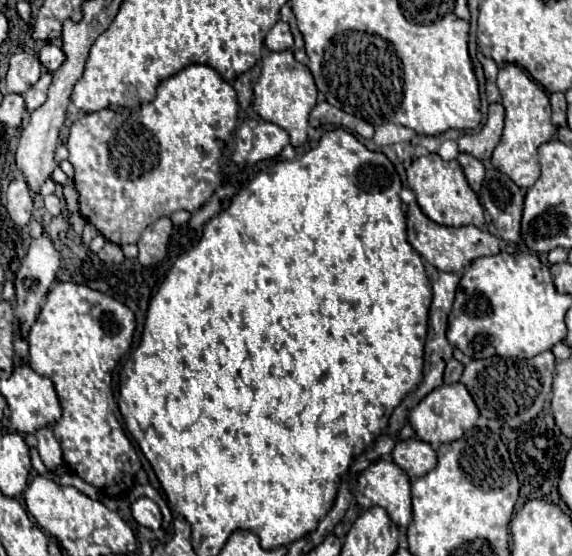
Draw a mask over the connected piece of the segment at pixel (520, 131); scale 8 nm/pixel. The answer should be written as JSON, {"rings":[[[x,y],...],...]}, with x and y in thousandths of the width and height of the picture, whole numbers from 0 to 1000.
{"rings":[[[888,113],[885,121],[874,124],[867,153],[878,167],[878,189],[885,196],[885,218],[881,218],[881,239],[864,268],[860,279],[860,297],[888,315],[906,336],[930,336],[941,318],[944,318],[944,293],[941,293],[941,264],[955,254],[962,254],[972,239],[972,228],[962,218],[962,182],[955,164],[923,138],[923,131],[899,117]]]}

